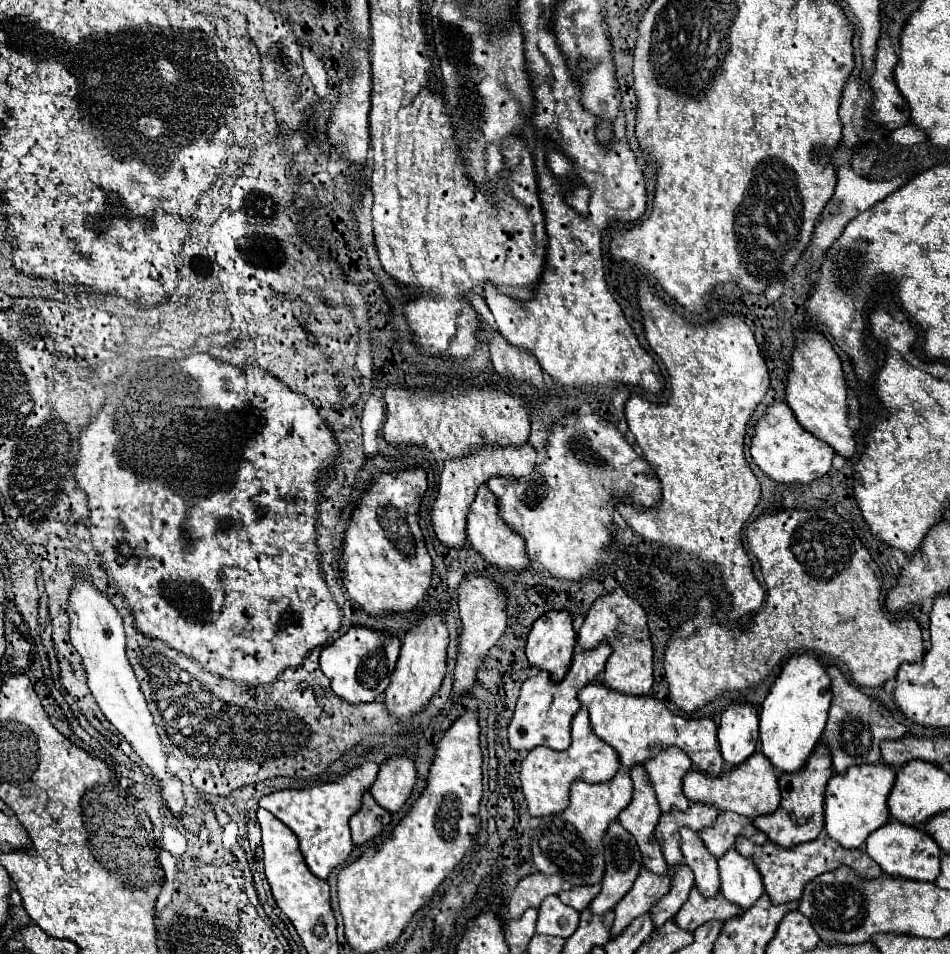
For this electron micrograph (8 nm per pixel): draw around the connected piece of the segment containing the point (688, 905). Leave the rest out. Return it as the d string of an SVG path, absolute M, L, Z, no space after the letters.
M693 888L687 902L681 906L681 910L677 912L677 916L673 920L681 930L695 932L695 928L703 926L705 922L711 922L711 920L727 922L731 918L737 918L739 914L741 914L741 910L737 910L737 906L729 906L729 902L725 902L725 898L721 898L721 894L717 894L711 900L705 900Z

